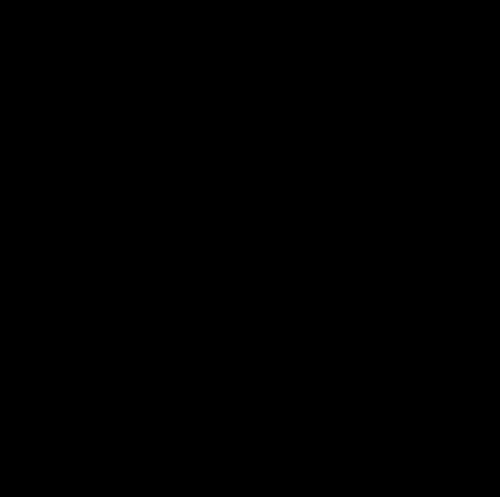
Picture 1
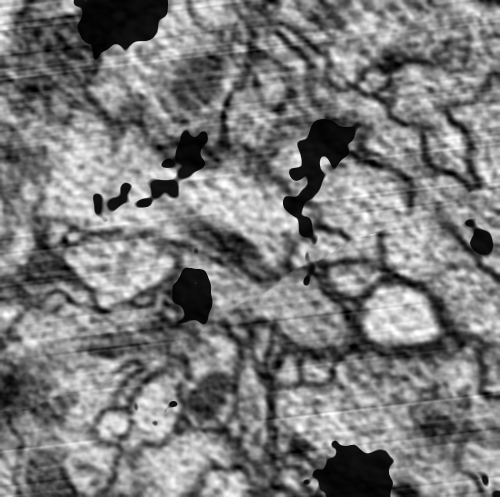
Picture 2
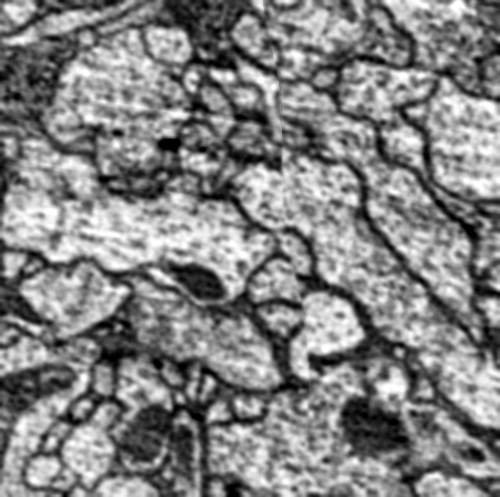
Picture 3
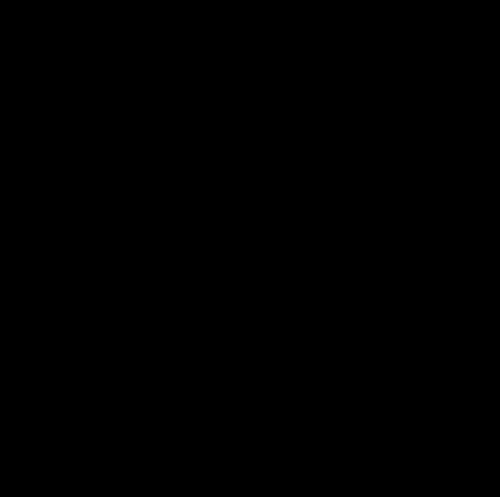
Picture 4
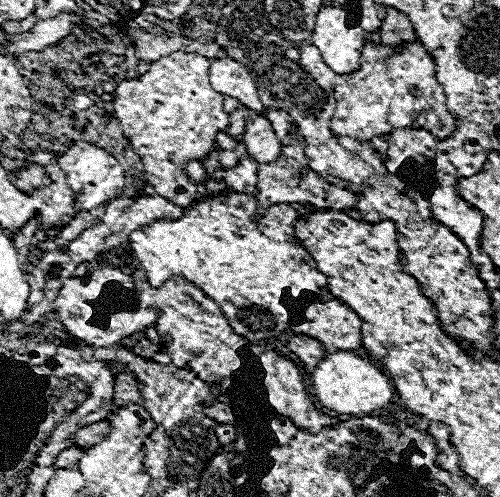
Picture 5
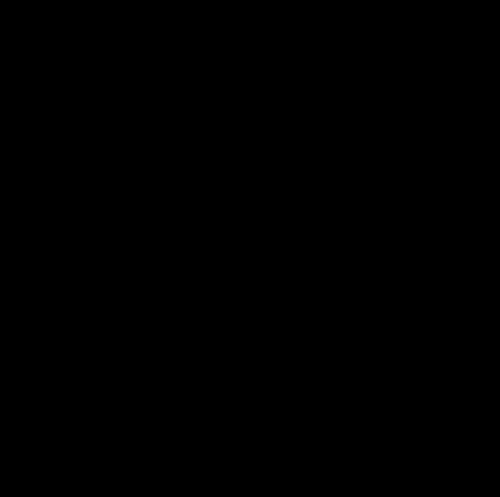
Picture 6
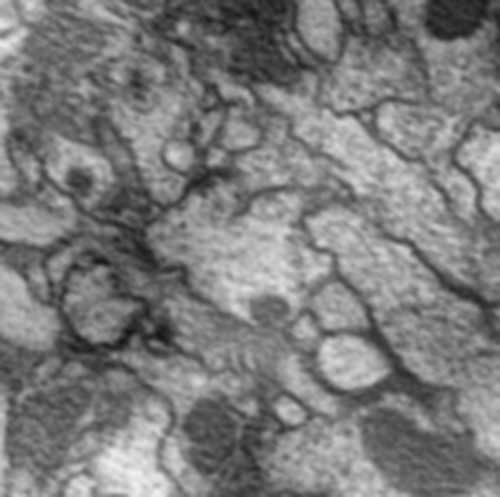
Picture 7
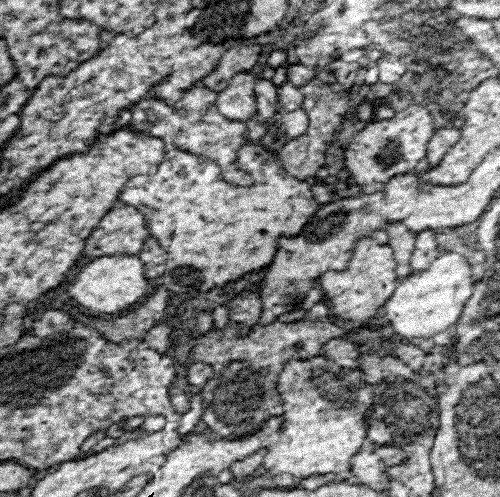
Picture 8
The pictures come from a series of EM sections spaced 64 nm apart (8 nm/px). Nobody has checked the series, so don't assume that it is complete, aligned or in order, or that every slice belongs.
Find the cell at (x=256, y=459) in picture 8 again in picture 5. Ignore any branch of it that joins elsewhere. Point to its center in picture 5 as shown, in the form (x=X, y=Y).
(x=174, y=396)

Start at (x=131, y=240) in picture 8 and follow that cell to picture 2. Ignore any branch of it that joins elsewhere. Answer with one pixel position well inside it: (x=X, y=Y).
(x=320, y=251)

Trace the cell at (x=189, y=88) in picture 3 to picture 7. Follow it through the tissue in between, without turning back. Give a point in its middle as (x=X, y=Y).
(x=210, y=128)

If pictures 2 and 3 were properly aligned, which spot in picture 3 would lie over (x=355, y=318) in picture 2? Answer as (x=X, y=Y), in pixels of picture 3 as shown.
(x=285, y=356)

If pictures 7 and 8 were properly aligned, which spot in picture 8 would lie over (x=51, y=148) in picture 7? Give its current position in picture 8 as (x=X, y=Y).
(x=418, y=129)

